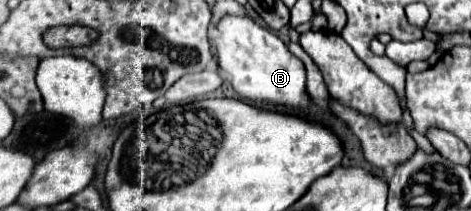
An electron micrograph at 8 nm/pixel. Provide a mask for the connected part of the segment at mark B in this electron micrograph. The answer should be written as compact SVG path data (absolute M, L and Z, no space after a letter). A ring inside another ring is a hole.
M225 17L217 25L219 37L213 43L221 71L227 75L233 91L251 103L281 105L291 109L309 109L311 97L305 85L305 67L301 59L289 53L285 43L269 29L253 23L249 17Z

